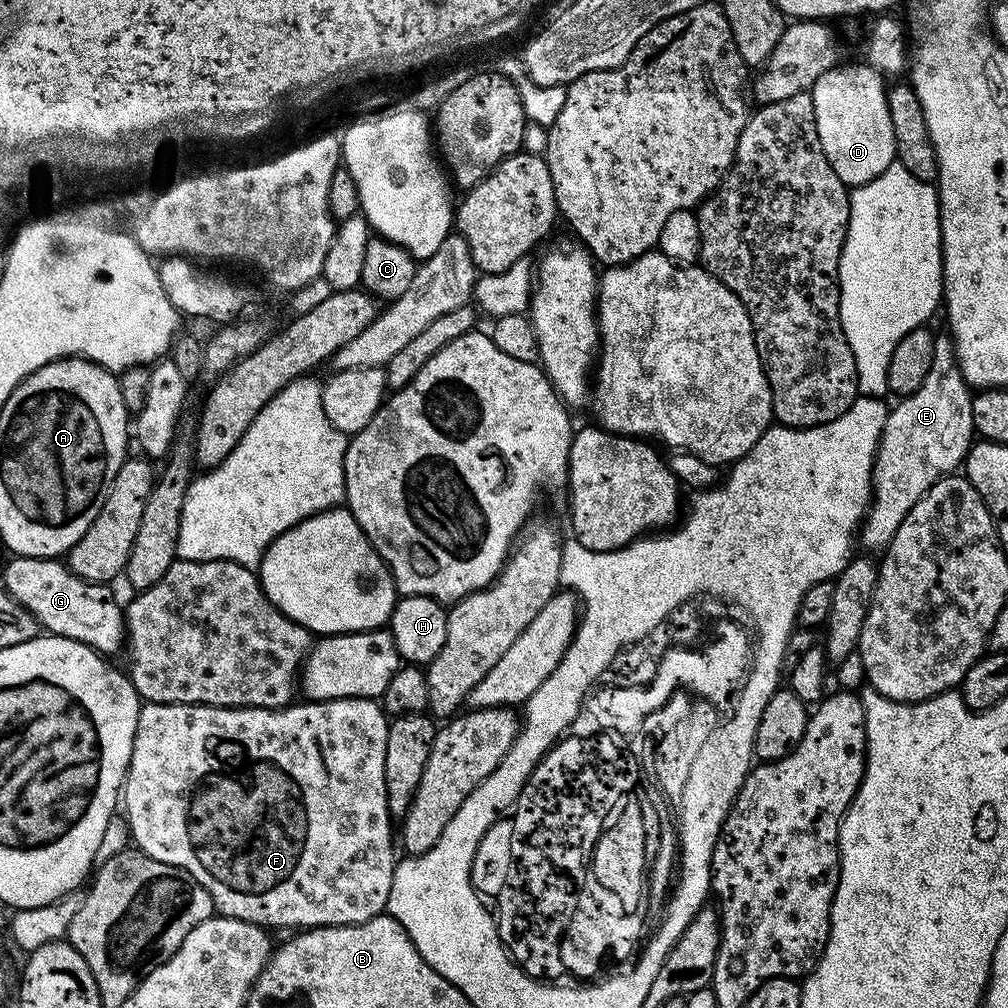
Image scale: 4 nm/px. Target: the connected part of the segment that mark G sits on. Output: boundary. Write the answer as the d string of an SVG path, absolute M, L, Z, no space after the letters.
M16 556L4 568L3 591L13 598L40 623L41 629L53 636L76 640L95 652L109 654L125 647L126 629L122 604L112 597L108 584L92 584L78 578L67 563L56 558Z

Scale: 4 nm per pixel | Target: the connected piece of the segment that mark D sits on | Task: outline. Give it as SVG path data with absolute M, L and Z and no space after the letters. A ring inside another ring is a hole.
M844 62L831 68L810 89L822 150L830 166L834 166L834 174L849 186L859 186L878 178L878 174L885 172L896 160L886 77L868 63L859 63Z

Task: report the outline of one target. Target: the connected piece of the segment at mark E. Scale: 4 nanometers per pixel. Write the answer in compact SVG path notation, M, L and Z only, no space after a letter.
M937 335L934 344L934 359L930 366L929 374L922 382L922 386L914 394L901 397L891 407L887 420L883 426L883 434L880 436L880 444L877 448L876 459L872 467L873 497L870 507L865 513L865 519L861 525L858 540L867 547L867 551L885 549L889 541L898 530L898 526L905 520L906 514L913 509L930 486L950 473L953 473L967 459L968 452L975 439L973 426L973 391L965 382L961 368L957 364L955 345L949 335Z

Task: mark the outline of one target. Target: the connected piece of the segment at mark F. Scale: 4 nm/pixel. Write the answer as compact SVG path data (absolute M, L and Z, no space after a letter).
M346 698L345 700L318 700L315 702L293 703L286 708L211 708L205 704L149 704L145 703L138 714L138 726L134 734L132 757L128 763L128 774L122 785L122 812L128 822L130 840L139 851L158 862L166 862L175 868L186 870L210 894L212 907L219 915L229 916L235 920L245 920L251 924L259 924L272 928L292 928L288 930L307 930L309 928L325 928L326 926L346 926L361 924L370 918L381 915L387 909L390 898L390 886L394 878L394 870L398 863L398 855L392 849L392 824L394 818L388 809L386 798L386 734L389 717L376 700L362 698Z

